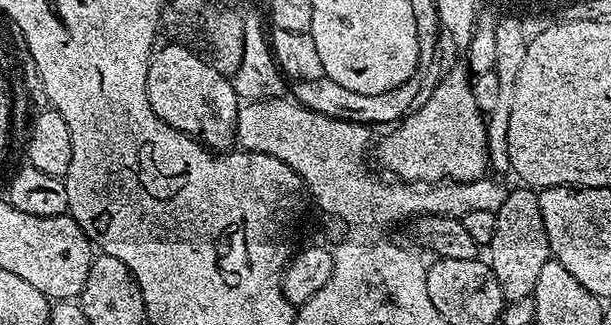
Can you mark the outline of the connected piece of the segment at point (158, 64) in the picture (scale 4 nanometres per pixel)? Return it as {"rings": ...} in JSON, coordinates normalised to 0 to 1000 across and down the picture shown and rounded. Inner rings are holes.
{"rings":[[[282,126],[272,135],[272,145],[259,142],[252,154],[241,212],[241,298],[247,311],[247,335],[267,372],[273,372],[273,385],[318,418],[322,437],[336,443],[350,468],[362,471],[380,455],[388,422],[391,302],[376,234],[345,212],[345,200],[339,200],[339,188],[309,145],[298,145],[295,132]]]}

